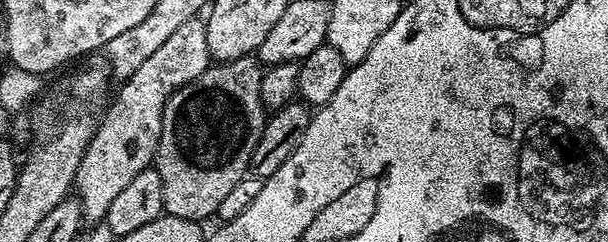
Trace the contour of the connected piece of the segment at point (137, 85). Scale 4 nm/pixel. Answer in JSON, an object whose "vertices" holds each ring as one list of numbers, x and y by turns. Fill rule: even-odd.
{"vertices":[[198,17,191,21,186,21,176,33,163,41,162,47,155,49,135,73,131,73,129,79,120,84,117,96,113,99,113,104,105,111,105,120,96,124,91,141,83,153,83,161,79,161,77,170,77,181,75,184,75,195,81,205,81,213,86,224,92,225,104,220,107,209,111,209,111,201,119,192,132,181,138,173,143,173,153,162,157,153,157,142,161,132,161,118,165,102,183,85,195,81,199,73,206,71,211,65,209,50,207,49,207,29,205,19]]}

